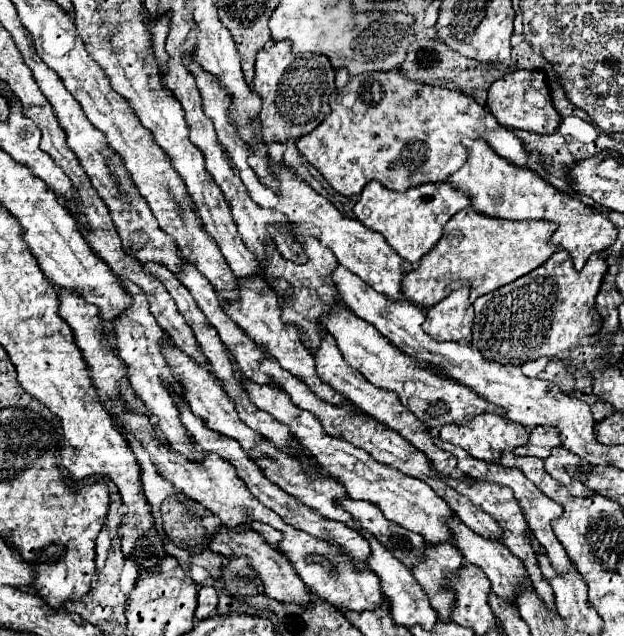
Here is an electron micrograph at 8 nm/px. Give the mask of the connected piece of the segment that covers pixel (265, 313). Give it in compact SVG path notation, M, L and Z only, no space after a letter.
M253 276L253 278L243 278L239 280L239 290L241 290L241 300L235 302L235 304L229 304L225 300L223 302L223 310L229 314L229 318L239 324L239 328L243 328L243 332L255 342L259 344L265 352L269 352L279 364L281 368L285 368L287 372L291 372L293 376L297 376L301 382L305 382L319 398L323 398L325 402L329 404L335 404L335 406L341 406L341 408L347 408L351 412L359 410L355 408L353 402L345 400L337 390L329 388L329 384L321 382L321 378L317 376L317 370L315 370L315 362L313 362L313 356L305 350L305 346L301 344L301 330L293 324L287 324L281 320L281 304L279 304L279 298L269 290L269 286L265 286L263 278L261 276Z

